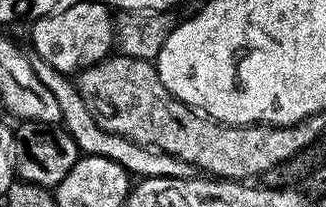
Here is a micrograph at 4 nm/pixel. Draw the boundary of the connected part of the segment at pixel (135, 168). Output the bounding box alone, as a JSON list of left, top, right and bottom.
[28,53,189,178]

